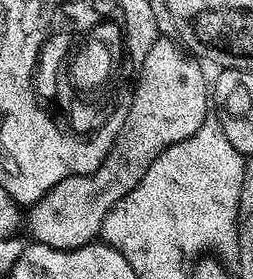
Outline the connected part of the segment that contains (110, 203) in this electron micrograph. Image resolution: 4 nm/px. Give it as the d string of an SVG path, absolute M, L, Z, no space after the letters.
M159 37L146 54L146 58L138 65L138 78L134 94L128 110L125 111L125 122L117 134L108 156L102 162L100 169L90 174L65 177L54 185L40 201L29 209L28 228L33 241L57 250L75 250L95 241L101 233L108 212L124 196L136 188L144 178L148 168L156 157L163 154L172 144L182 143L198 131L208 120L210 114L210 86L203 72L203 65L187 53L171 38Z

